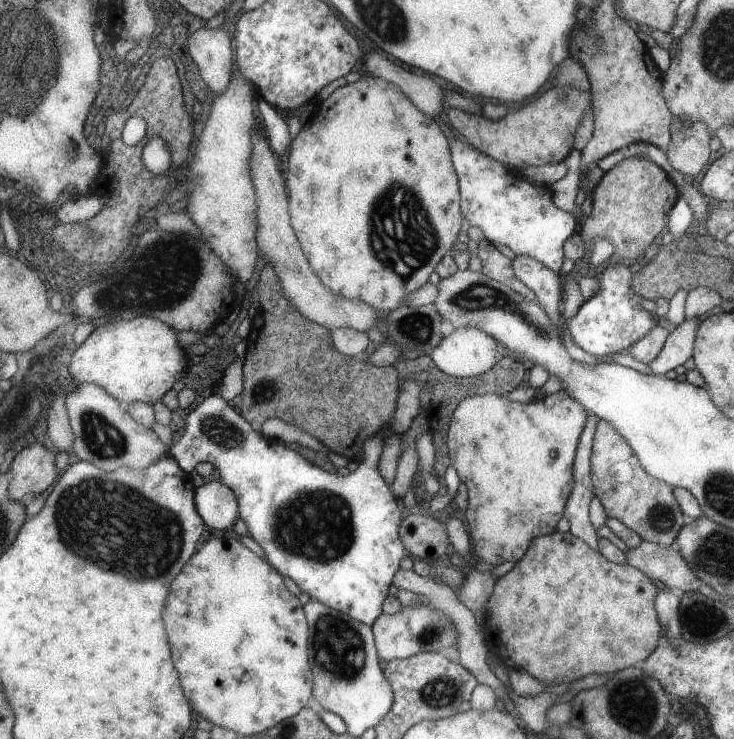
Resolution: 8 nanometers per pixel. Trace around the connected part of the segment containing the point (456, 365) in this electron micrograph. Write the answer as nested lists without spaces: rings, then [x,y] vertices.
[[[460,327],[455,329],[449,336],[442,337],[442,340],[431,351],[422,354],[430,355],[434,359],[435,365],[442,372],[460,378],[478,376],[478,374],[490,370],[492,366],[495,366],[499,362],[502,350],[499,342],[483,330],[477,329],[476,327]]]

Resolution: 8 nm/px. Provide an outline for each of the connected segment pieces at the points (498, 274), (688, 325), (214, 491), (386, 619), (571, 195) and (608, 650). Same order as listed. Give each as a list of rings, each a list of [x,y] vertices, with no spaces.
[[[483,239],[479,242],[478,256],[483,275],[509,286],[512,290],[521,291],[522,296],[530,296],[531,288],[516,278],[511,259],[502,254],[492,241]]]
[[[684,319],[678,326],[670,327],[666,342],[661,353],[650,363],[650,372],[664,376],[668,370],[682,366],[693,356],[693,346],[698,330],[698,319]]]
[[[222,481],[206,482],[199,487],[196,508],[210,528],[226,528],[229,533],[239,516],[237,496]]]
[[[420,597],[423,603],[402,607],[394,614],[380,615],[372,626],[380,659],[405,659],[419,652],[440,652],[447,646],[457,646],[459,633],[454,623],[441,608],[436,608]]]
[[[574,149],[571,151],[571,154],[567,156],[567,158],[564,160],[566,161],[566,164],[568,165],[568,172],[566,173],[566,176],[564,178],[561,178],[560,180],[556,181],[554,184],[551,184],[552,187],[552,198],[554,198],[554,204],[561,208],[562,210],[565,210],[566,212],[571,212],[574,216],[577,218],[577,224],[578,219],[581,215],[581,209],[580,207],[575,203],[576,194],[578,194],[579,187],[578,187],[578,181],[579,177],[581,176],[581,158],[582,153],[578,149]]]
[[[555,532],[549,535],[540,535],[528,547],[522,559],[515,562],[512,570],[503,574],[496,580],[492,594],[487,600],[486,616],[484,618],[484,629],[486,630],[485,642],[487,648],[510,668],[524,669],[536,680],[546,685],[560,684],[566,678],[582,678],[582,676],[610,676],[616,671],[626,667],[641,665],[643,660],[655,651],[662,638],[662,626],[659,623],[657,610],[654,610],[654,598],[658,595],[658,590],[654,582],[650,582],[640,569],[634,568],[628,563],[613,563],[607,557],[602,556],[600,551],[593,549],[586,541],[572,533]]]

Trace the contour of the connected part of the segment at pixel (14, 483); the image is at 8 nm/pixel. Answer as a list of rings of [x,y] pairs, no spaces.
[[[40,443],[21,450],[13,462],[9,498],[22,503],[22,498],[28,492],[41,495],[58,476],[54,465],[56,453]]]

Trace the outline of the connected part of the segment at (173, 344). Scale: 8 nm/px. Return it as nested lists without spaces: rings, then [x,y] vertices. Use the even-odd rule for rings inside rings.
[[[136,317],[130,320],[118,318],[108,324],[96,324],[94,332],[84,342],[73,347],[70,357],[69,372],[76,387],[80,383],[96,383],[102,386],[108,394],[118,399],[122,409],[130,403],[143,402],[155,405],[172,388],[174,382],[181,378],[180,374],[186,370],[186,356],[178,344],[178,331],[150,317]]]

